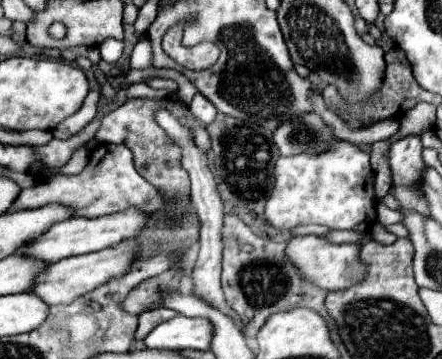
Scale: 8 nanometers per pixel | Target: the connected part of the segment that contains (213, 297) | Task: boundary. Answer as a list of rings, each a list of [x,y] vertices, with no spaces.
[[[158,111],[156,113],[156,121],[158,125],[170,135],[174,137],[176,143],[180,143],[182,147],[182,165],[184,169],[188,171],[190,175],[190,181],[192,181],[192,205],[196,209],[196,215],[200,219],[200,253],[198,253],[198,261],[196,261],[196,267],[190,275],[192,279],[192,287],[194,287],[194,293],[202,295],[202,299],[206,299],[208,303],[214,303],[214,307],[220,307],[222,311],[226,311],[226,315],[230,315],[236,323],[238,323],[238,317],[230,311],[230,307],[226,307],[226,299],[222,295],[222,287],[220,287],[220,261],[222,261],[222,219],[224,219],[224,207],[222,207],[222,199],[218,195],[218,189],[216,189],[216,181],[210,173],[210,169],[206,167],[206,155],[194,145],[194,139],[192,139],[192,133],[182,127],[176,117],[172,117],[168,111]]]

